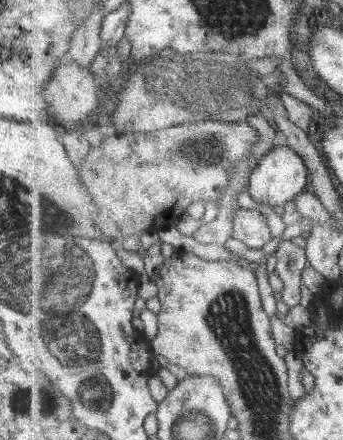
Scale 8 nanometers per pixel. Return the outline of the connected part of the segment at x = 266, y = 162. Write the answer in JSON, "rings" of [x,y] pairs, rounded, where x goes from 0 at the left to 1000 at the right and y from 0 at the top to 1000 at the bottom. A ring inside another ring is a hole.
{"rings":[[[799,332],[776,345],[729,395],[723,436],[738,457],[755,468],[828,468],[834,459],[860,457],[869,441],[895,427],[898,407],[907,405],[901,377],[889,359],[863,350],[845,332]]]}

